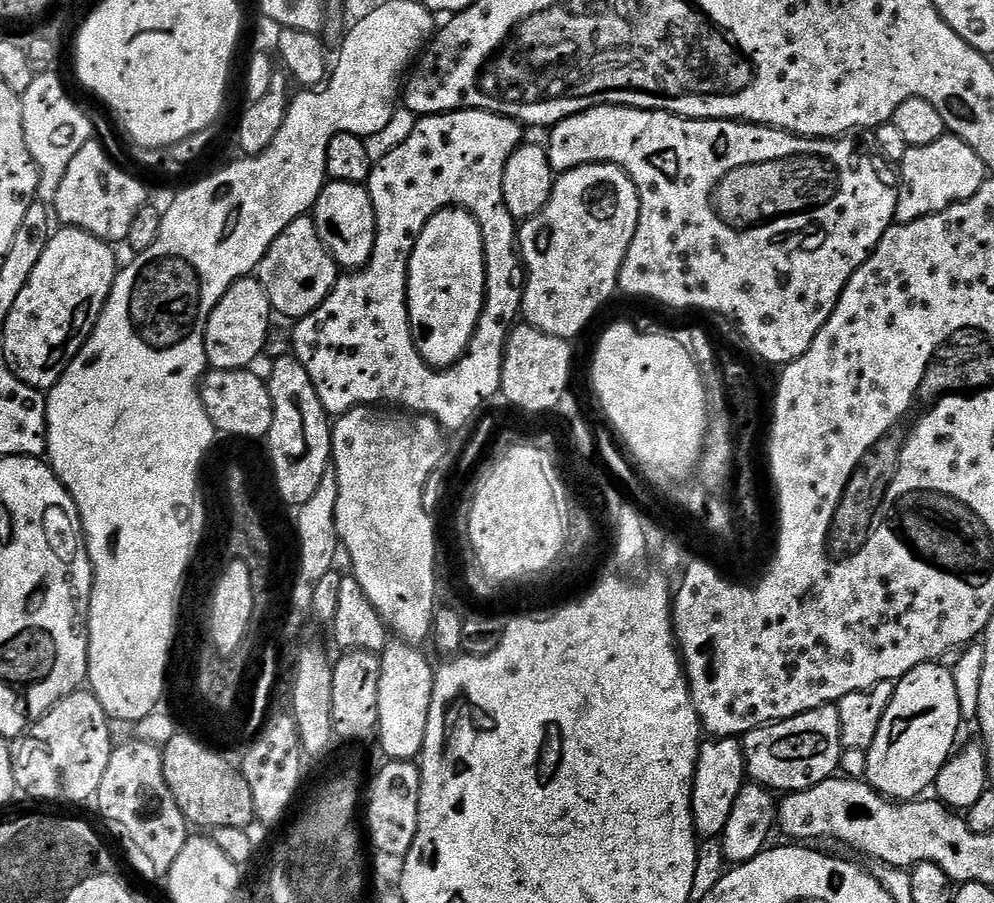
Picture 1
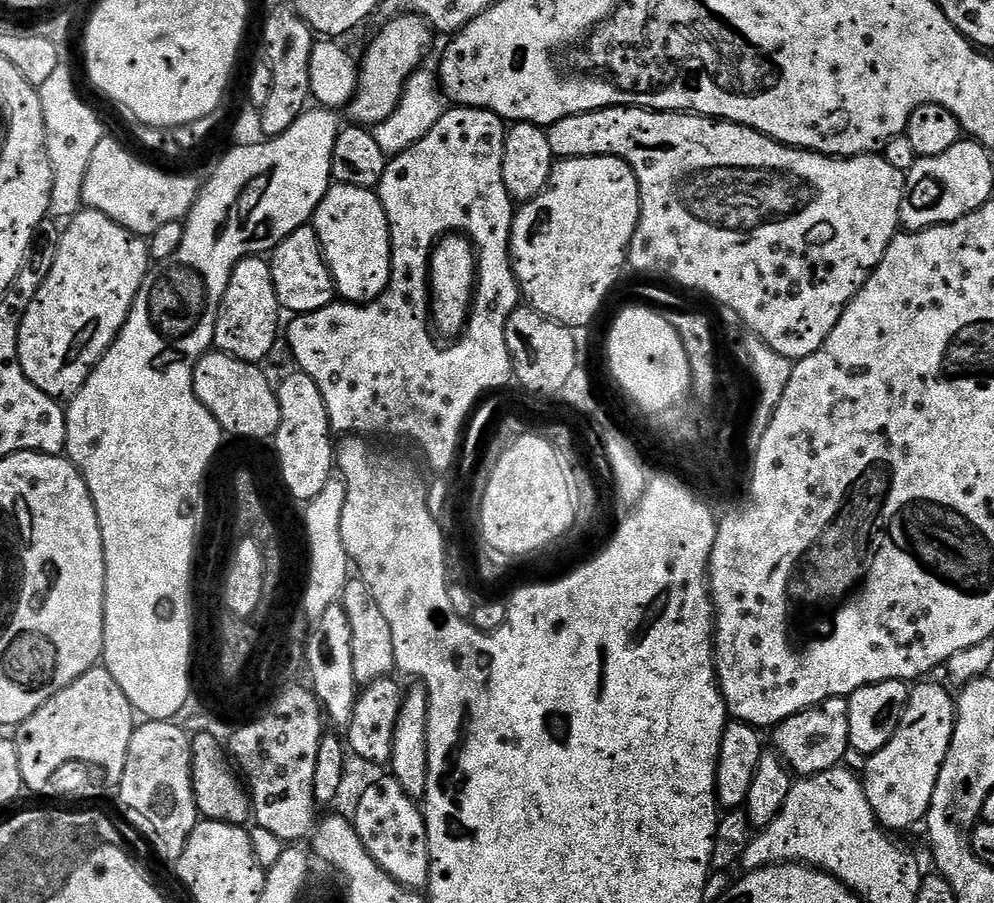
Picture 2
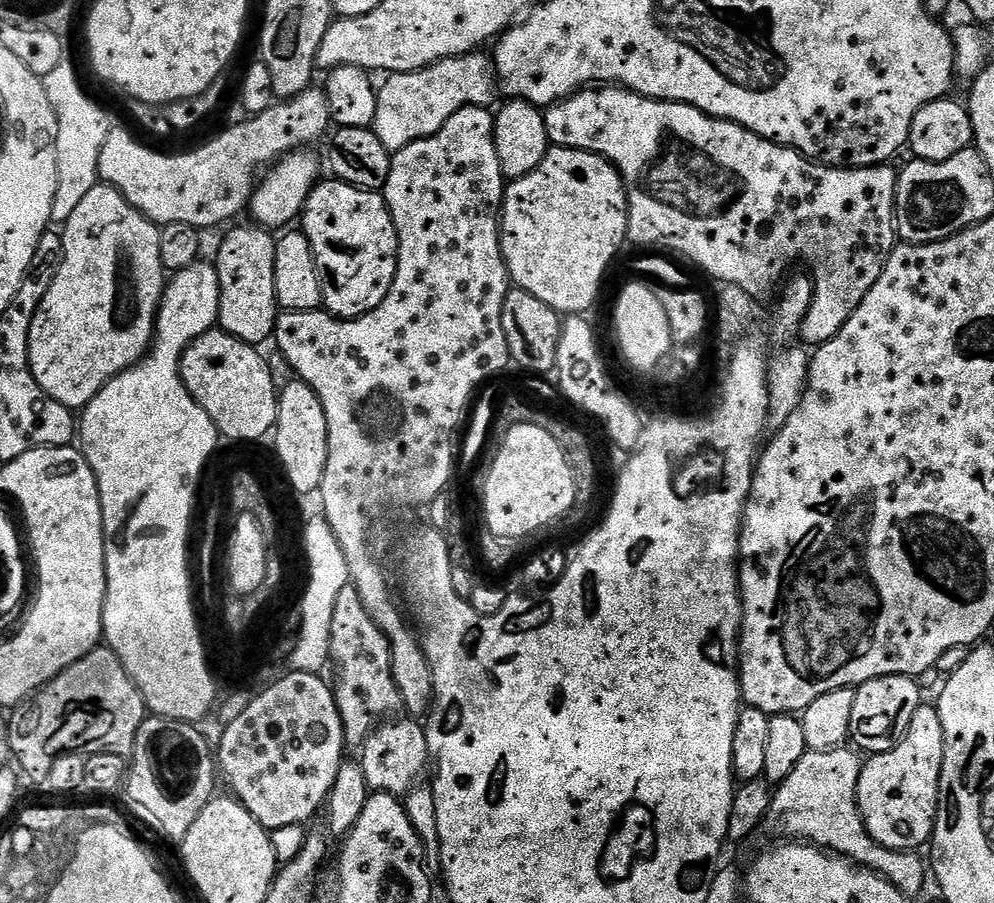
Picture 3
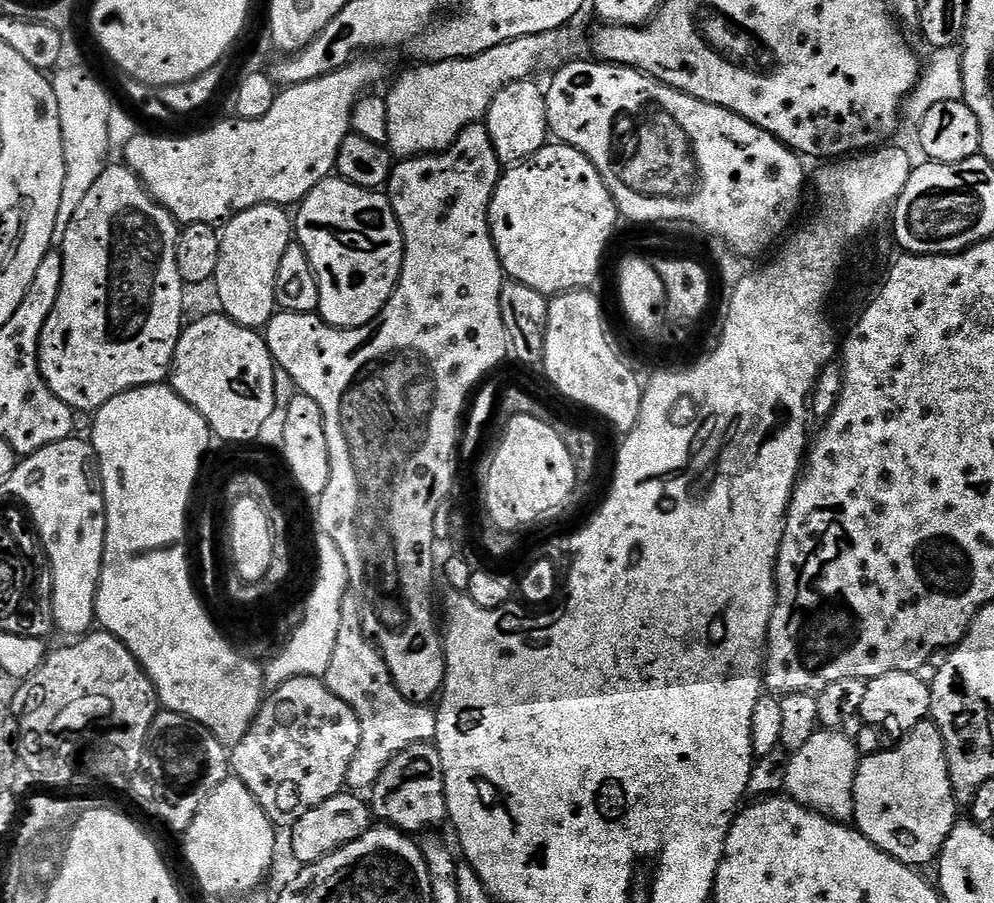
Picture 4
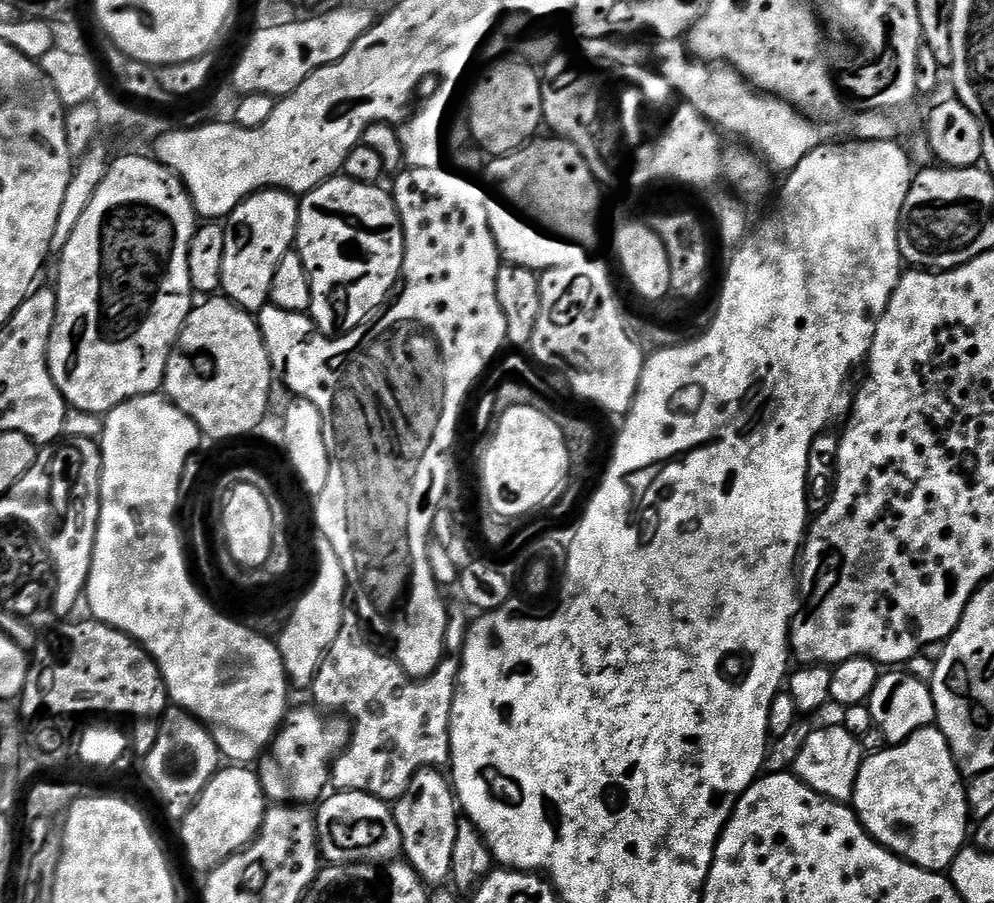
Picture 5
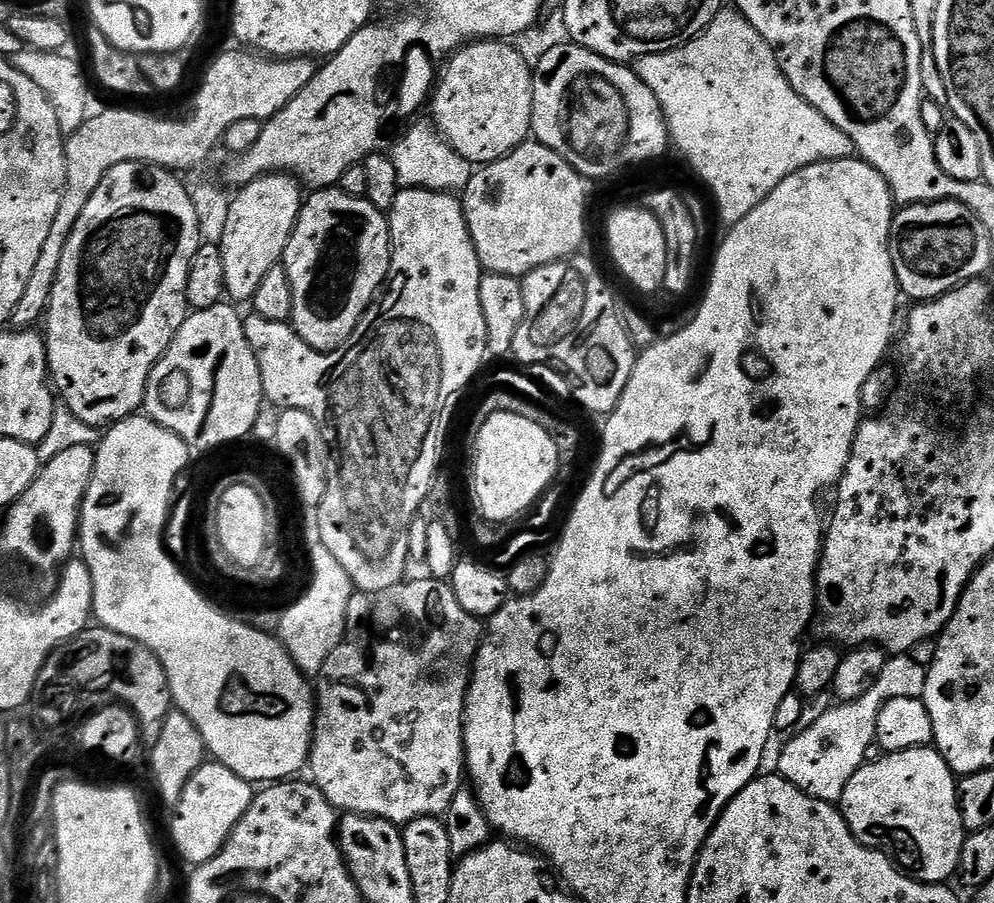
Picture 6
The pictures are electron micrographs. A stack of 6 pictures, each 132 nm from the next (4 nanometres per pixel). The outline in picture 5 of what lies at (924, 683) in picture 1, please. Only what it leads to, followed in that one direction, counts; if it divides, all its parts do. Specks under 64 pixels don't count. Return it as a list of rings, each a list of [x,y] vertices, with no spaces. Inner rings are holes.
[[[935,726],[918,730],[900,744],[884,746],[873,756],[865,755],[856,775],[856,789],[850,804],[862,827],[881,846],[927,872],[943,873],[951,869],[954,858],[958,858],[970,840],[966,780],[956,765],[946,738]]]

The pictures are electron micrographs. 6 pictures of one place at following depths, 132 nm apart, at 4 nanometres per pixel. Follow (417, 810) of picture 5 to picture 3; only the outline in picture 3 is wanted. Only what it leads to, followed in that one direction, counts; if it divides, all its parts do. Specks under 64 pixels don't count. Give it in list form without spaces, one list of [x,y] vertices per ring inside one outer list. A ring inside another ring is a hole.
[[[393,719],[381,724],[368,736],[359,753],[358,761],[365,772],[365,782],[372,792],[389,792],[392,796],[403,798],[421,783],[420,775],[423,774],[424,767],[429,767],[428,734],[425,725],[415,719],[407,719]]]

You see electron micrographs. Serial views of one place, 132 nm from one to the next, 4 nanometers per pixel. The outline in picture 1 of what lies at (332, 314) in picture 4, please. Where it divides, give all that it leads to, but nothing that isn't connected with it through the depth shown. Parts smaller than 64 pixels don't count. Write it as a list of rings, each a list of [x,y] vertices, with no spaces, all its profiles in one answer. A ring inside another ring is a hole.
[[[337,180],[325,183],[320,197],[316,200],[314,219],[318,238],[322,238],[326,250],[341,269],[355,270],[368,263],[374,250],[376,215],[374,202],[365,185]]]

